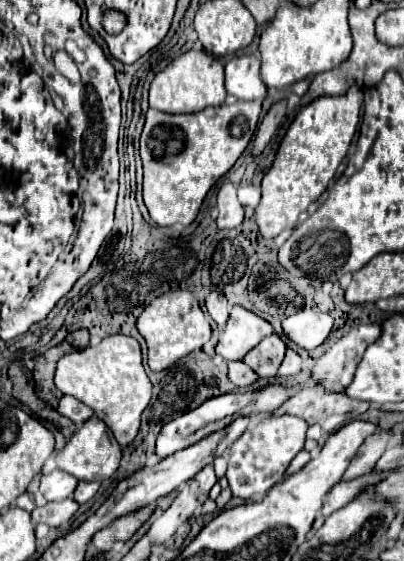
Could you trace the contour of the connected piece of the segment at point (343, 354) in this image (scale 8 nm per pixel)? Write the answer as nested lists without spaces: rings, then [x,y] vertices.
[[[361,325],[341,337],[313,367],[311,377],[325,391],[345,391],[353,381],[363,351],[377,337],[377,325]]]

